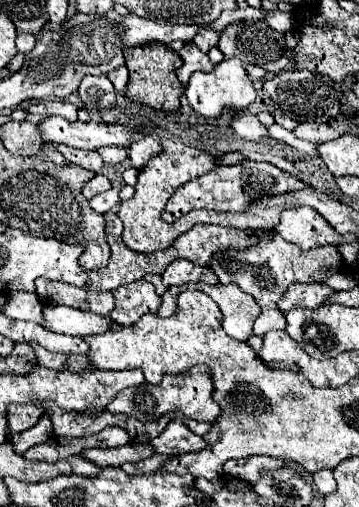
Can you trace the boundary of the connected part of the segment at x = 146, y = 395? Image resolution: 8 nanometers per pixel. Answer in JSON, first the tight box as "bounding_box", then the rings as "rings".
{"bounding_box":[107,363,219,421],"rings":[[[199,363],[179,375],[165,375],[161,383],[151,385],[143,383],[139,387],[127,387],[123,389],[109,405],[107,411],[111,413],[125,413],[141,421],[155,421],[161,415],[169,411],[181,411],[189,419],[195,421],[215,421],[219,417],[219,405],[213,399],[213,379],[211,379],[211,369],[205,363]]]}

